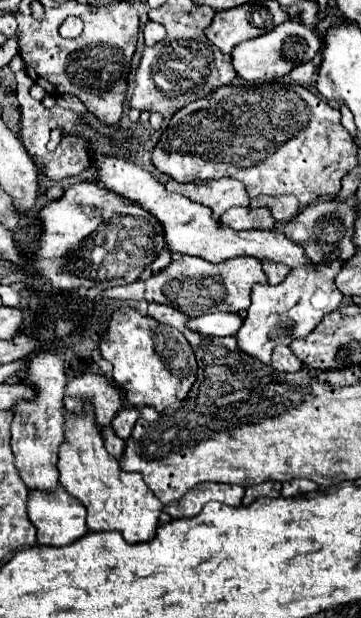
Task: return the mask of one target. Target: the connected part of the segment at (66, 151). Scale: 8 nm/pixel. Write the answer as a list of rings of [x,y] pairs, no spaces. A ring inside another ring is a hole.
[[[22,70],[22,72],[16,72],[16,88],[18,88],[18,104],[22,108],[22,144],[26,148],[26,152],[30,154],[30,158],[34,160],[34,164],[50,178],[50,180],[62,180],[62,178],[68,178],[68,176],[78,176],[82,174],[84,170],[88,170],[92,166],[92,144],[114,144],[114,140],[102,132],[98,132],[96,128],[92,128],[88,122],[84,122],[80,118],[78,112],[72,112],[72,110],[66,110],[66,108],[60,108],[60,106],[54,106],[54,108],[44,108],[42,102],[34,100],[30,96],[30,86],[34,84],[28,74]],[[54,128],[60,128],[64,138],[62,142],[58,144],[58,148],[54,152],[50,152],[44,144],[44,138],[50,136],[50,130]]]

